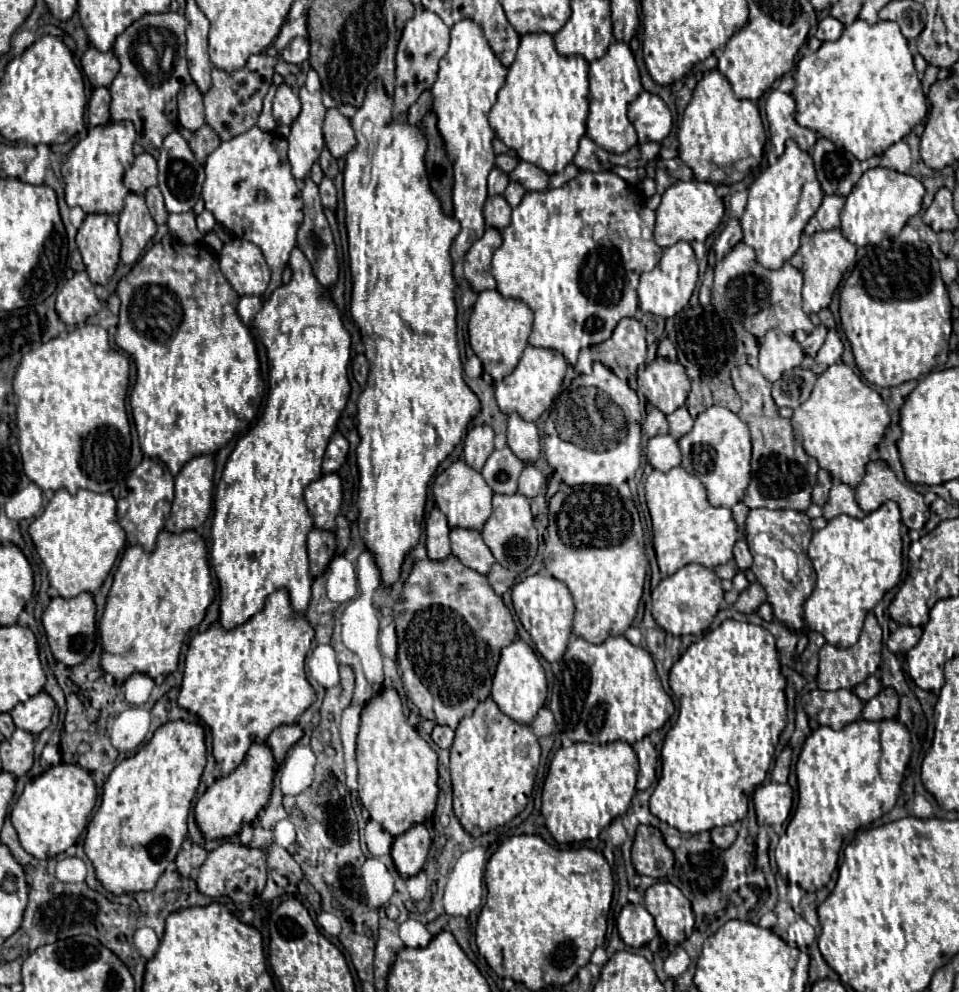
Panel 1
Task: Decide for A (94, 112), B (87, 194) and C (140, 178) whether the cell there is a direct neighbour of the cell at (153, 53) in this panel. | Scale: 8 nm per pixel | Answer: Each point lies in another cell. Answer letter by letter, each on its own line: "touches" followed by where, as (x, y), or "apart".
A: touches (109, 103)
B: touches (131, 122)
C: touches (150, 154)

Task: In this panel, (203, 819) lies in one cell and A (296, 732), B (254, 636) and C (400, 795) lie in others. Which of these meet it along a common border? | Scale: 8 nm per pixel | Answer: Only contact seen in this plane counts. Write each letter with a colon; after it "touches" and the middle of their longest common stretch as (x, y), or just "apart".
A: touches (271, 753)
B: touches (243, 757)
C: apart

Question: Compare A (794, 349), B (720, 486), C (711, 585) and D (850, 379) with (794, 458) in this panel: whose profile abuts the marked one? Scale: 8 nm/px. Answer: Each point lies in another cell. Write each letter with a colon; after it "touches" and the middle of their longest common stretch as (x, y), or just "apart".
A: touches (763, 375)
B: touches (750, 453)
C: apart
D: touches (802, 447)

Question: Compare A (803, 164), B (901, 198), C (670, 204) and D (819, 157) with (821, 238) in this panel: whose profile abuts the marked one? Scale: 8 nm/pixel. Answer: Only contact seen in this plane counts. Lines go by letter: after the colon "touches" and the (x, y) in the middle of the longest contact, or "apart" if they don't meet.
A: touches (800, 242)
B: touches (847, 238)
C: apart
D: apart

